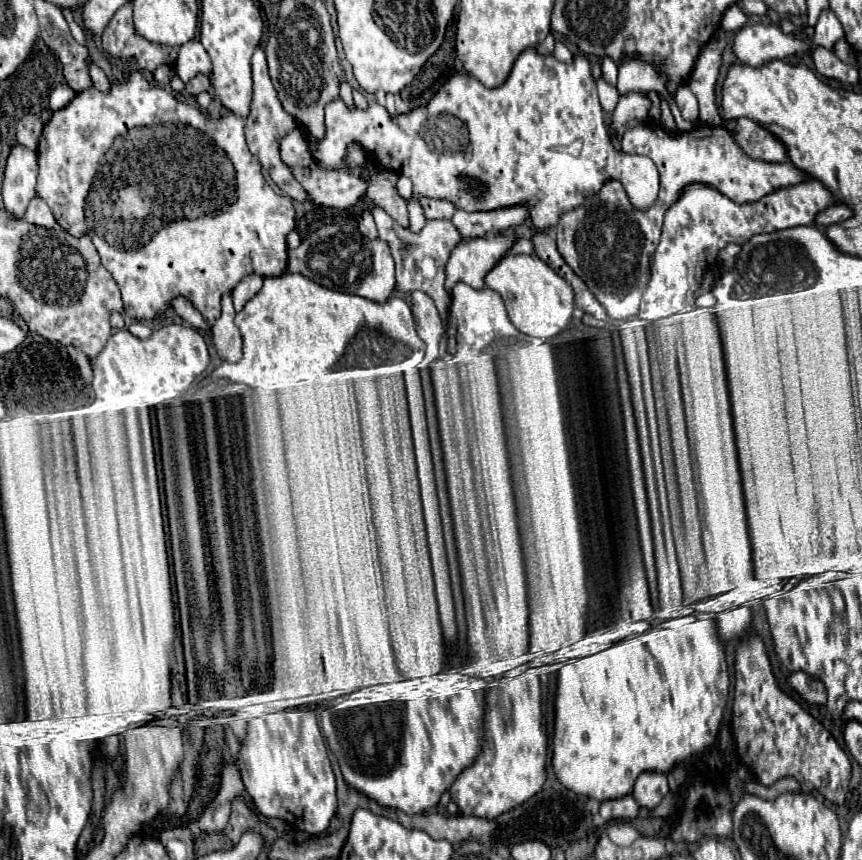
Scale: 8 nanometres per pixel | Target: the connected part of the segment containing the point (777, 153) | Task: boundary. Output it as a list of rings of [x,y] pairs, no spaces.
[[[747,117],[737,119],[733,137],[749,157],[769,161],[769,163],[781,163],[789,159],[785,143],[779,141],[771,131],[767,131],[753,119]]]

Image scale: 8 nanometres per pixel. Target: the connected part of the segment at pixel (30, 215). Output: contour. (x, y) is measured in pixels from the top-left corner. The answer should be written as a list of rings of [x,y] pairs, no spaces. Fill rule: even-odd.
[[[33,197],[27,211],[25,211],[25,219],[33,225],[41,225],[41,227],[47,227],[51,229],[57,221],[49,209],[49,205],[41,199],[41,197]]]

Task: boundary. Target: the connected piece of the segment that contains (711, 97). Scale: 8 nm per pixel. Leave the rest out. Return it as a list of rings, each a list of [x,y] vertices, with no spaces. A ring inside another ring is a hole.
[[[719,31],[715,35],[717,43],[709,43],[698,55],[688,86],[697,97],[699,111],[699,121],[701,125],[721,125],[723,119],[717,111],[715,103],[715,85],[719,76],[719,67],[721,67],[721,53],[725,48],[725,33]]]

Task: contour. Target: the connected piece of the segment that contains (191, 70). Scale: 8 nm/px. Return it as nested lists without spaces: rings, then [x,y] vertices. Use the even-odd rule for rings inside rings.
[[[193,39],[185,45],[181,45],[179,49],[179,57],[177,57],[177,75],[181,77],[181,81],[189,81],[191,77],[195,77],[197,73],[203,73],[203,75],[211,75],[211,61],[209,61],[209,55],[207,51],[203,49],[203,45]]]

